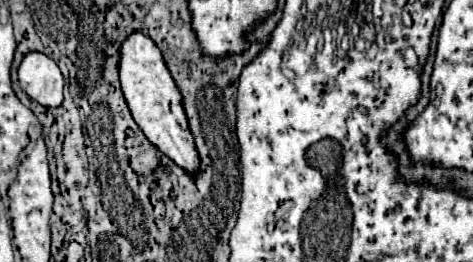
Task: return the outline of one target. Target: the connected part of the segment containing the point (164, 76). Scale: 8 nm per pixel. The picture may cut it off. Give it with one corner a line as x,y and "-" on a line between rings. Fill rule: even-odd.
133,32
131,36
127,36
127,40
121,46
119,72
121,72
121,88
129,104
129,110
137,126
147,136
147,140
155,144
165,156
169,156
177,166
181,166
187,174
197,174
201,160
195,148
193,134
189,130
189,122
185,118
183,98
155,42
141,32

